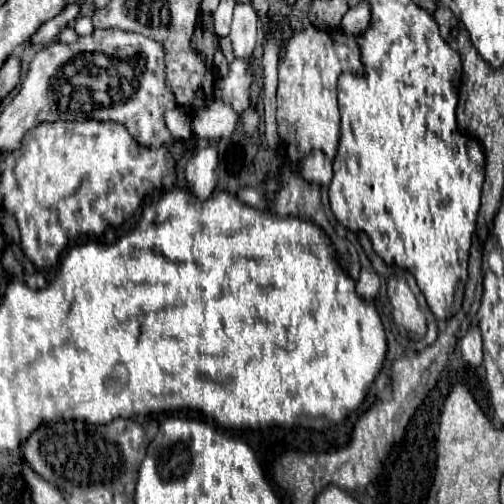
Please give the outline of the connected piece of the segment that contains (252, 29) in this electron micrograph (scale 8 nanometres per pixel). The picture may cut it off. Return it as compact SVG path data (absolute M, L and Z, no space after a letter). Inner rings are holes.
M235 4L233 24L231 24L231 42L237 58L251 58L257 42L257 14L251 4Z

